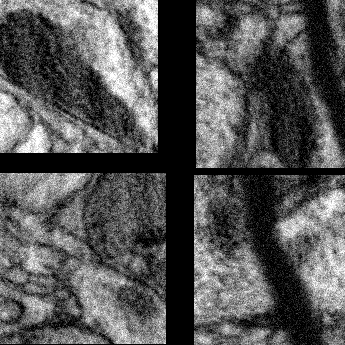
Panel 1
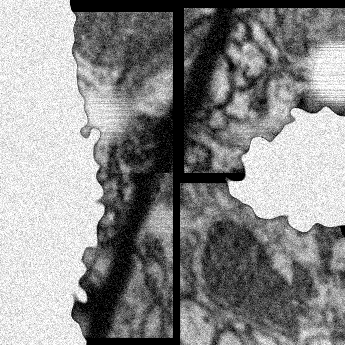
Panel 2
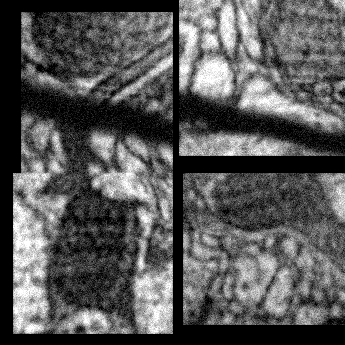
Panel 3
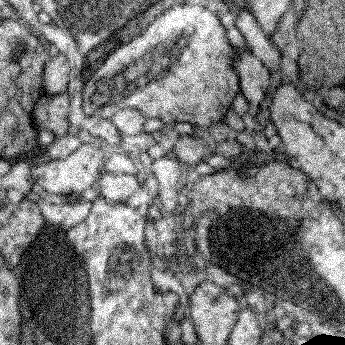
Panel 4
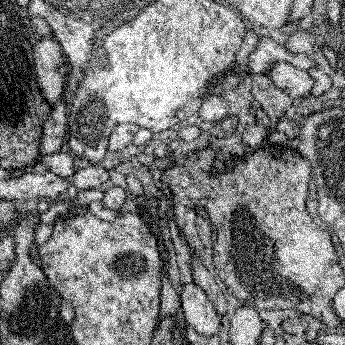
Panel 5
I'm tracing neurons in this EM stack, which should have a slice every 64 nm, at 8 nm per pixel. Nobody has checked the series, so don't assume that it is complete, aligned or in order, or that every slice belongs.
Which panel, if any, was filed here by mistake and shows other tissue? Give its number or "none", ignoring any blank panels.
none

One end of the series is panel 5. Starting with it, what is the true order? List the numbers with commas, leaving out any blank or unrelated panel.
5, 2, 1, 4, 3

